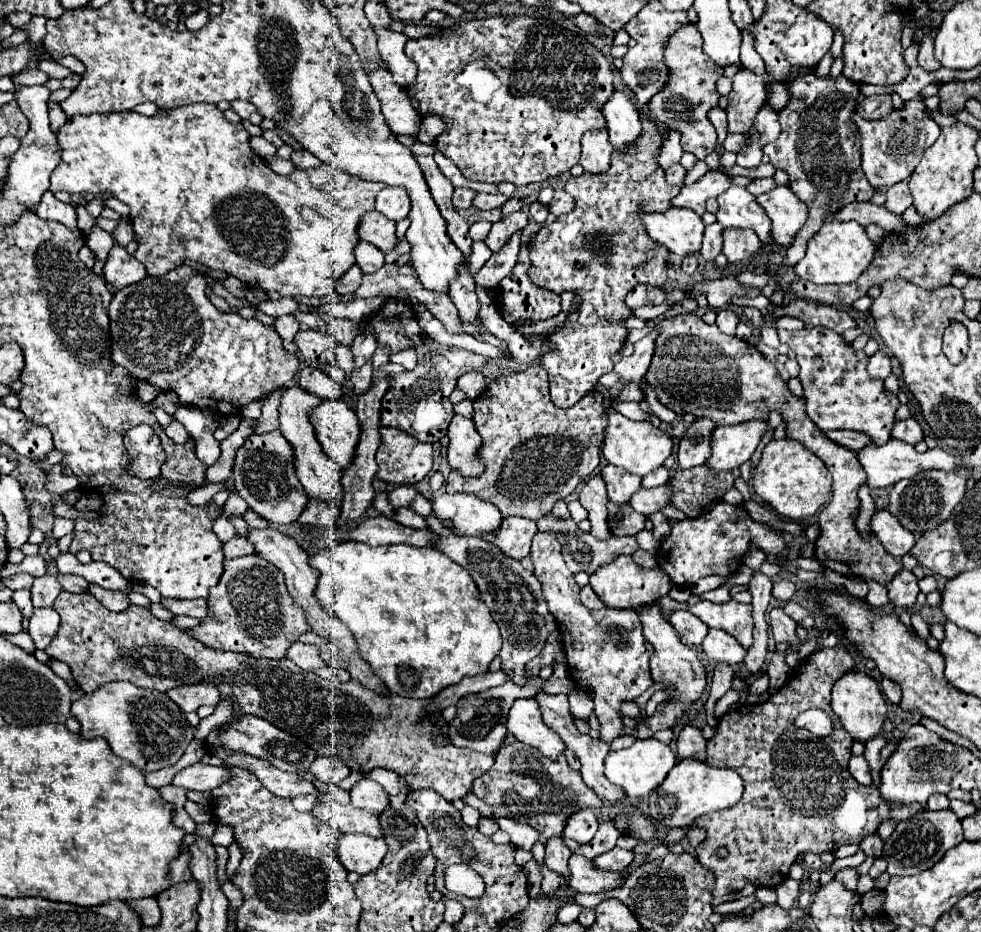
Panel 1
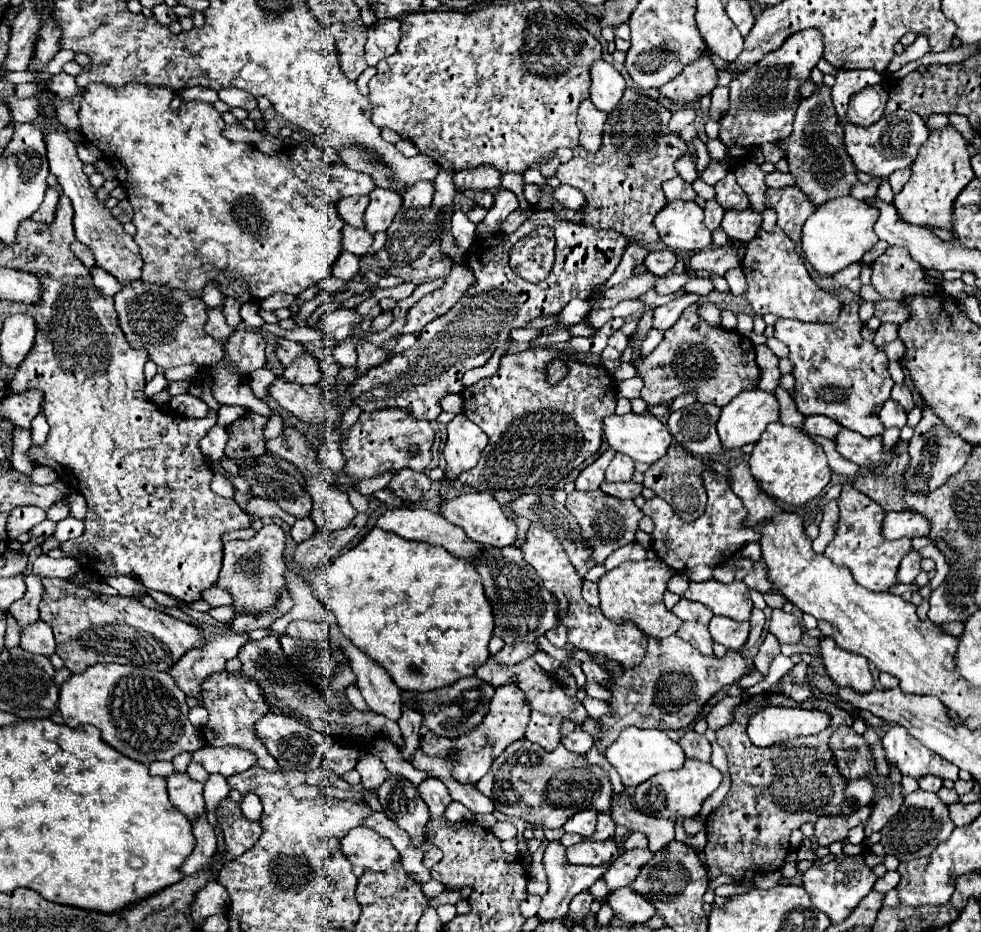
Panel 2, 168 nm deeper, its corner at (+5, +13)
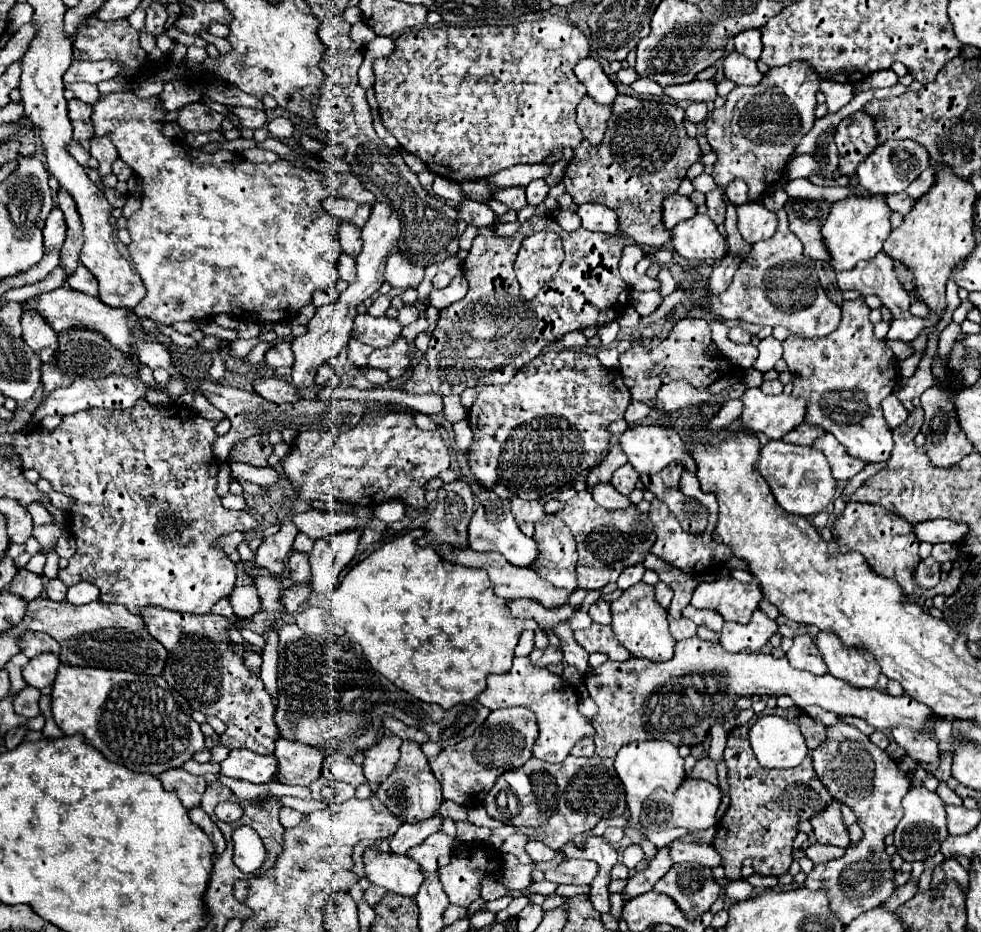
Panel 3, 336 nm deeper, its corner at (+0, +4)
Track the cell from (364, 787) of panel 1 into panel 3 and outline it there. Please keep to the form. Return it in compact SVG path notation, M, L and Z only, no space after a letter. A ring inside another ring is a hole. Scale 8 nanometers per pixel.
M389 737L377 741L373 747L367 749L363 761L363 773L373 787L381 785L387 779L387 775L391 775L391 771L395 769L399 761L399 747L401 747L401 739Z

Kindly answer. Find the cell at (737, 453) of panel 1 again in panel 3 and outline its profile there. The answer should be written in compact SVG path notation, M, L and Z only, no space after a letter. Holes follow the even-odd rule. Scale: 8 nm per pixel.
M759 387L745 389L741 425L747 433L763 433L769 439L781 439L803 423L805 401L791 395L765 395Z

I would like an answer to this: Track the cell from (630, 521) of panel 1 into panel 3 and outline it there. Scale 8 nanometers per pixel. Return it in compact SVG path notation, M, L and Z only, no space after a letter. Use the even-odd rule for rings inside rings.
M579 491L569 499L557 517L567 523L577 541L577 579L579 587L585 589L601 589L603 585L617 581L621 569L641 563L655 543L655 531L647 513L641 513L635 505L623 511L607 511L601 505L595 505L589 491Z

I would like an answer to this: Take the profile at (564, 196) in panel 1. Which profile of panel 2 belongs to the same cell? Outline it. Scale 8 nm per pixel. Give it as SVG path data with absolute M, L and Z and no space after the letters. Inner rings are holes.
M560 186L558 190L554 190L554 198L570 210L580 210L582 206L586 206L586 198L580 190L572 188L572 186Z

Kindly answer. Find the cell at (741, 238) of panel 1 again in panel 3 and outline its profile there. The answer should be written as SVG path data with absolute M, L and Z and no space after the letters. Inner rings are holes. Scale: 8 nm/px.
M745 203L737 207L737 227L741 237L755 245L757 241L773 237L777 229L777 215L763 203Z

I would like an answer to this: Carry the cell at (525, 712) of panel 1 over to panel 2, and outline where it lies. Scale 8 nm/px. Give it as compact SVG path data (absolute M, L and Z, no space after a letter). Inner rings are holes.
M490 658L488 662L485 662L476 670L475 675L494 688L512 682L526 694L526 698L530 700L530 708L532 708L530 724L528 724L528 730L526 730L526 740L540 744L546 752L554 750L560 744L560 740L562 740L562 722L564 720L572 720L574 724L582 726L584 720L588 718L588 712L578 702L578 698L568 696L564 692L564 686L558 684L554 678L550 678L532 658L520 660L518 664L500 664L498 660Z

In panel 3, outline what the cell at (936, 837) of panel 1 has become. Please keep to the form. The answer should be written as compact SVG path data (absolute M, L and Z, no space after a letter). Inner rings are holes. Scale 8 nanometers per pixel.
M913 785L907 797L903 799L903 807L905 807L905 815L893 833L895 835L893 845L897 847L897 853L903 857L903 861L925 863L929 857L933 857L941 849L941 843L949 837L945 803L939 799L937 793L927 791L923 785Z

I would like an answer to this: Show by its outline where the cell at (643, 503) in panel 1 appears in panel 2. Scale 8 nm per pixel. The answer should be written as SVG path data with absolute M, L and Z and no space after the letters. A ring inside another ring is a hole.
M602 482L600 490L608 496L616 496L620 500L634 500L642 492L642 484L636 482Z

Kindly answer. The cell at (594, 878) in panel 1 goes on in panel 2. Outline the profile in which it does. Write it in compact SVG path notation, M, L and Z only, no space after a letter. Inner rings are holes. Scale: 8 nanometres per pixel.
M636 848L636 850L624 852L624 854L606 870L606 874L604 874L602 878L606 880L608 888L614 892L616 888L624 888L624 886L628 886L630 882L634 882L634 878L638 876L642 864L648 864L652 858L654 858L654 854L650 854L648 848L646 848L646 850Z

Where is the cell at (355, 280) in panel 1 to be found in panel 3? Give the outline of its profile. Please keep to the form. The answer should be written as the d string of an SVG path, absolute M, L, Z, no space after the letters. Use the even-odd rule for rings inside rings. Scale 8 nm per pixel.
M341 255L339 257L339 265L337 265L337 269L339 269L339 277L343 279L343 281L347 281L347 283L353 283L355 279L357 279L357 269L355 269L355 259L351 257L351 255Z

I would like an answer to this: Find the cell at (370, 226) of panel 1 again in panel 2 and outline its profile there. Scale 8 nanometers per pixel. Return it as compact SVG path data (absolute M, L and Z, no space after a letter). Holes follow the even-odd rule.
M350 196L350 198L342 198L336 204L336 210L340 214L340 218L354 226L354 228L364 228L364 210L368 206L368 196Z

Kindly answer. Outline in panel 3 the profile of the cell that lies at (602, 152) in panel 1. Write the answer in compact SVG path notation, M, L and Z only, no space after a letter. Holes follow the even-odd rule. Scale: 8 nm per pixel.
M583 97L577 107L577 123L591 145L599 145L603 141L603 133L607 129L607 107L597 105L591 97Z

